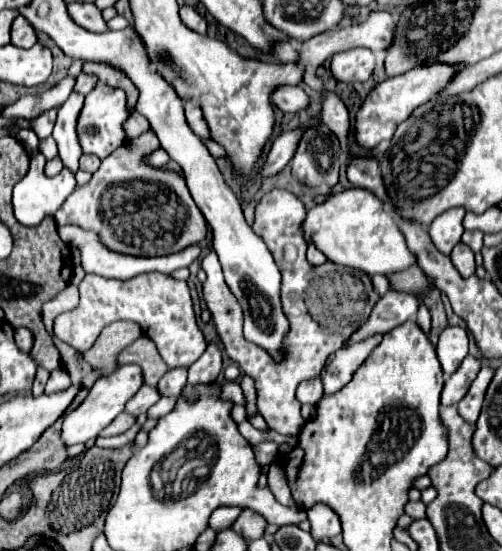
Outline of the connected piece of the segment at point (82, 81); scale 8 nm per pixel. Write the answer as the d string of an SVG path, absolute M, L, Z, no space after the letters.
M80 74L78 78L76 78L76 84L74 84L74 92L80 92L80 94L88 94L94 86L96 86L96 78L94 76L88 76L88 74Z

